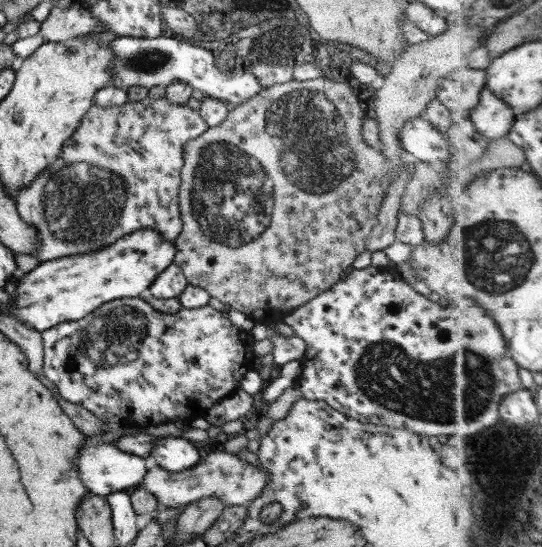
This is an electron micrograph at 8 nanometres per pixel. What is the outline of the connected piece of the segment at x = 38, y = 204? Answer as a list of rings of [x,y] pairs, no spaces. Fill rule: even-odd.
[[[146,96],[146,98],[139,102],[128,101],[115,106],[100,107],[99,105],[93,105],[83,115],[76,131],[65,140],[62,154],[58,156],[58,159],[52,162],[42,173],[39,173],[37,178],[28,187],[23,187],[17,193],[16,205],[18,213],[27,224],[37,229],[37,234],[41,241],[37,247],[37,251],[32,256],[35,256],[39,262],[59,257],[83,256],[84,254],[104,249],[104,246],[114,243],[119,237],[127,236],[129,233],[142,228],[155,229],[168,241],[172,243],[176,241],[183,226],[179,210],[179,189],[181,184],[181,169],[184,165],[184,145],[187,145],[191,139],[202,135],[208,128],[203,118],[200,117],[198,110],[188,107],[186,103],[172,103],[165,96],[158,99]]]

